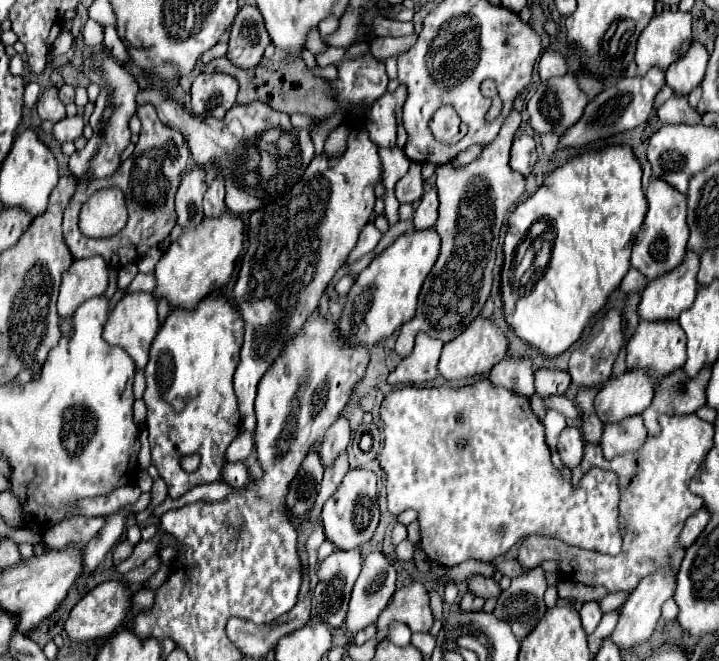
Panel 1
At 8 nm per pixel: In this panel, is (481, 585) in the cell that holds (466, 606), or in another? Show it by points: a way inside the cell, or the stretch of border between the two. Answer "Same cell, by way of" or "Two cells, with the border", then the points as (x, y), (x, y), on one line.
Two cells, with the border (468, 593), (476, 594), (477, 596), (484, 598), (486, 601)

